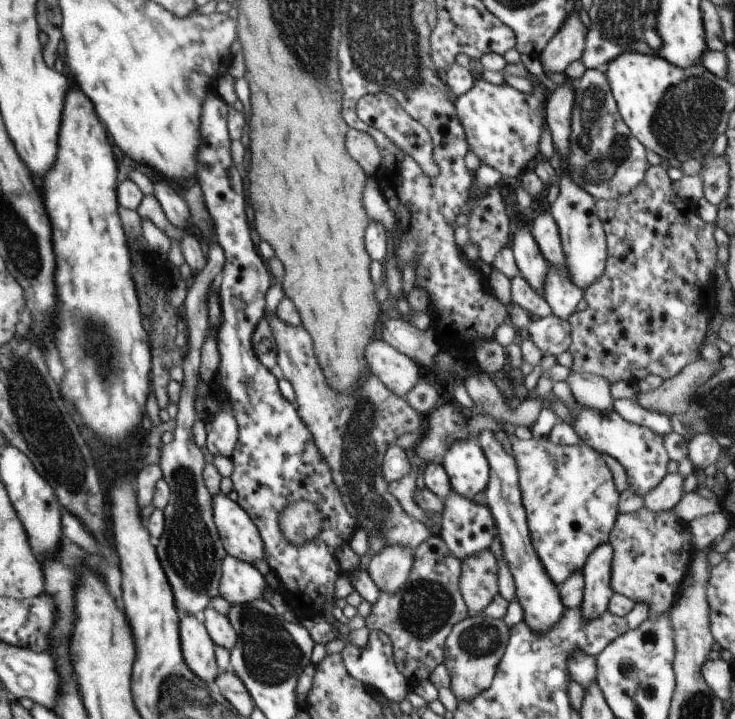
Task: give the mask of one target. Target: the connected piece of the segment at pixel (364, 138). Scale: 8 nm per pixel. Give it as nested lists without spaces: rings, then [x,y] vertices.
[[[349,129],[345,140],[346,149],[347,152],[350,152],[350,156],[358,162],[364,172],[373,176],[380,167],[380,160],[382,160],[374,138],[366,132]]]

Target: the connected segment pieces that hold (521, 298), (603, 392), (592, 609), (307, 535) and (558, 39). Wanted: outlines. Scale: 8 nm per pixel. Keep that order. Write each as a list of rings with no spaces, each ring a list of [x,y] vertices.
[[[521,275],[511,279],[511,298],[512,305],[527,311],[532,319],[552,315],[550,304]]]
[[[571,372],[566,378],[570,392],[576,399],[576,403],[590,410],[598,410],[598,412],[614,412],[614,399],[608,392],[608,388],[612,382],[594,374],[586,372]]]
[[[604,542],[586,560],[582,571],[585,584],[581,610],[588,622],[608,611],[610,598],[614,594],[610,588],[612,558],[612,546]]]
[[[298,500],[280,512],[278,526],[290,544],[302,546],[322,532],[322,516],[314,502]]]
[[[575,11],[566,18],[546,49],[539,56],[544,74],[564,73],[572,62],[581,59],[585,48],[586,26],[582,24]]]

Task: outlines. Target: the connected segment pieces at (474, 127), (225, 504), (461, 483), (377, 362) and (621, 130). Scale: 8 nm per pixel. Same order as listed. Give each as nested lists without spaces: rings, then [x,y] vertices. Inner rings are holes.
[[[534,79],[531,84],[534,84],[534,92],[530,94],[522,94],[509,85],[494,85],[486,80],[476,80],[474,87],[470,88],[469,92],[457,97],[455,102],[456,113],[462,128],[464,128],[466,143],[469,146],[469,151],[474,152],[474,156],[478,156],[480,164],[490,166],[492,170],[500,172],[504,178],[520,177],[527,169],[530,160],[534,160],[538,156],[540,130],[544,128],[542,124],[547,122],[544,120],[545,108],[542,106],[547,102],[546,88],[538,80]]]
[[[220,492],[212,496],[212,510],[227,555],[249,564],[264,559],[264,546],[258,528],[237,502]]]
[[[454,440],[446,454],[442,454],[441,466],[448,474],[453,492],[460,496],[473,500],[486,489],[489,464],[477,440]]]
[[[372,342],[366,352],[374,374],[394,394],[405,397],[420,378],[420,365],[386,342]]]
[[[588,68],[574,92],[570,128],[570,154],[568,154],[568,174],[590,196],[595,199],[612,200],[632,192],[648,170],[646,148],[632,136],[624,123],[615,100],[610,92],[610,84],[602,70]]]

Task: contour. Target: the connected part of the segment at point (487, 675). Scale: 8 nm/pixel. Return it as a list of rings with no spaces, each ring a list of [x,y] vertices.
[[[482,613],[470,614],[458,622],[445,640],[444,666],[448,670],[450,690],[460,700],[472,700],[492,685],[496,668],[504,656],[509,640],[509,628],[503,619],[490,618]]]

